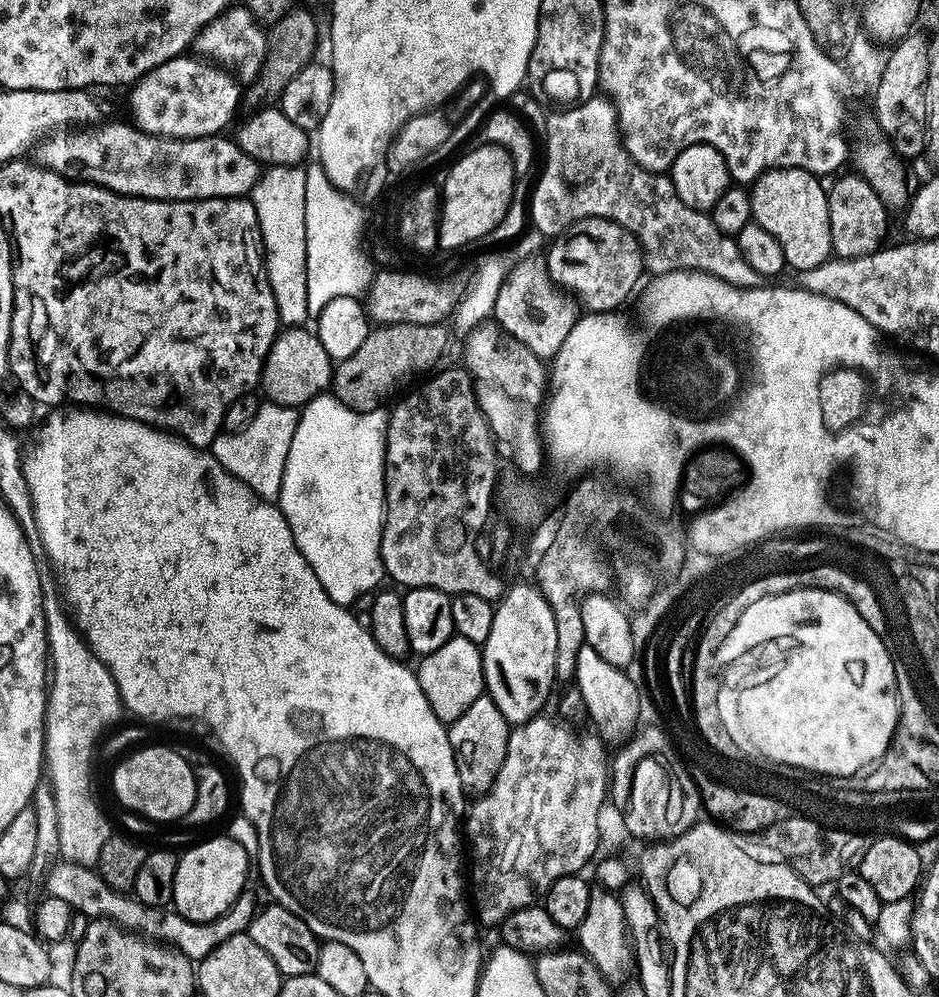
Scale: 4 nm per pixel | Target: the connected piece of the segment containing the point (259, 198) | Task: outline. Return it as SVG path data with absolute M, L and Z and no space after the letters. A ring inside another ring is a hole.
M287 164L265 167L261 171L256 185L252 187L250 199L258 214L268 281L272 287L280 323L284 326L303 325L309 319L308 263L306 262L306 174L304 168Z

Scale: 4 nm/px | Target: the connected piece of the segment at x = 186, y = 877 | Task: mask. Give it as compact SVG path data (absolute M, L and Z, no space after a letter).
M227 834L212 836L201 844L196 844L185 856L178 859L178 870L174 878L174 894L172 904L175 911L194 921L205 924L208 920L216 920L245 891L248 880L248 855L238 842L234 842Z

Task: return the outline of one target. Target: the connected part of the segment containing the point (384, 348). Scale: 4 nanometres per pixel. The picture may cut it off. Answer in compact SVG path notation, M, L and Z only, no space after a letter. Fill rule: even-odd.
M382 324L373 327L366 342L335 365L330 385L331 395L347 408L376 410L387 396L392 396L411 376L437 367L436 359L444 348L444 332L440 324Z

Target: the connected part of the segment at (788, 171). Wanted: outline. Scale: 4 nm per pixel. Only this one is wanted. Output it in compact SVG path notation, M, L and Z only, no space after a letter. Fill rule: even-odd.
M770 168L751 185L752 218L761 224L782 246L784 263L797 273L825 264L833 255L828 213L828 193L813 173L801 168Z

